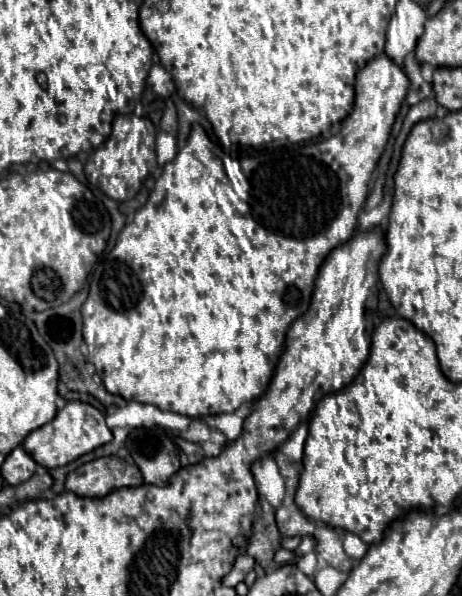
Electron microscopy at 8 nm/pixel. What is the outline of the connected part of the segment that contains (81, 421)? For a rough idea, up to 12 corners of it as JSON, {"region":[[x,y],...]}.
{"region":[[67,402],[23,448],[37,464],[67,466],[111,442],[97,408]]}

